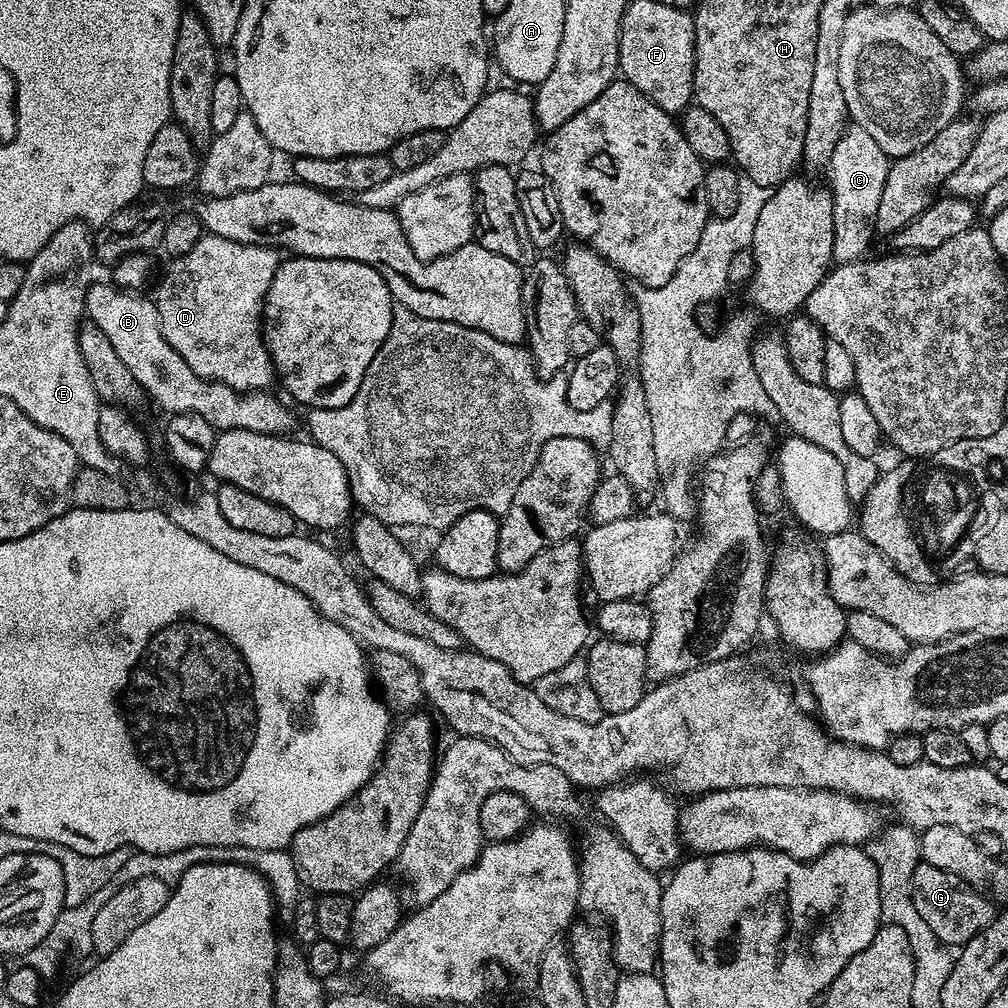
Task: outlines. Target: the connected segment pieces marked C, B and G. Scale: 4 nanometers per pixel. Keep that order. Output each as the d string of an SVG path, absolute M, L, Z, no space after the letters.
M849 123L838 146L834 150L827 170L832 179L830 191L834 202L834 250L833 261L859 260L872 244L878 218L878 202L882 202L882 189L886 186L886 174L890 157L873 136L862 126Z
M112 282L93 283L86 294L84 311L87 319L94 321L98 330L102 330L102 334L106 334L106 338L110 338L110 346L114 346L118 358L122 358L126 370L130 370L130 374L134 374L134 378L150 397L150 400L153 400L158 407L165 408L165 413L168 414L177 412L202 414L202 418L206 418L206 422L210 422L212 427L217 430L241 428L242 430L273 434L291 433L292 412L278 397L271 396L273 394L271 391L241 394L224 384L217 384L215 380L203 380L198 374L194 374L194 370L190 370L190 366L186 366L182 354L178 354L178 350L174 350L174 346L170 346L170 342L166 342L166 338L162 334L162 322L158 318L155 299L148 297L147 300L142 295L144 294L137 294L135 291L125 291Z
M923 862L917 864L914 870L912 897L914 898L914 910L922 914L922 922L926 922L926 926L935 934L941 944L949 946L962 946L970 942L970 938L977 936L996 917L998 911L997 905L981 889L968 884L958 874L938 870L938 866L930 866Z

